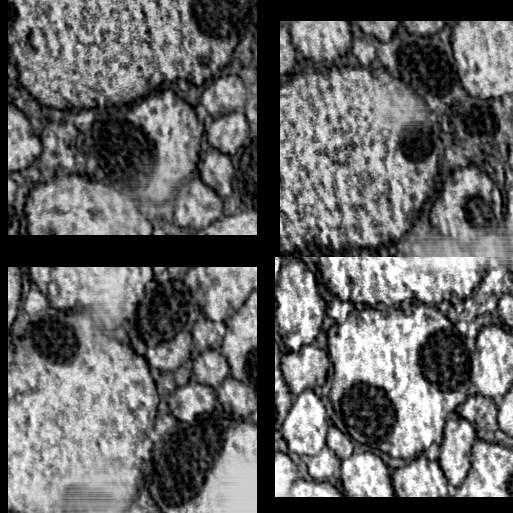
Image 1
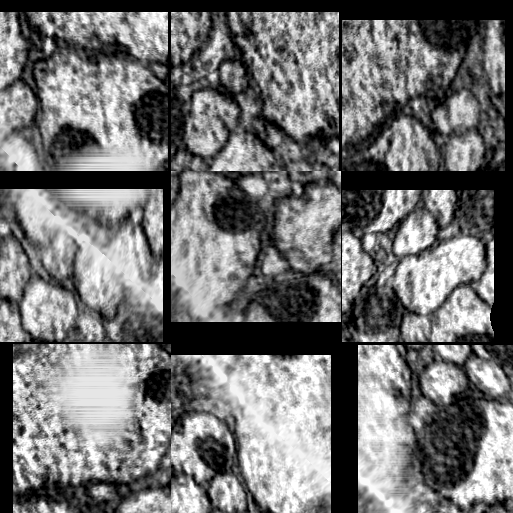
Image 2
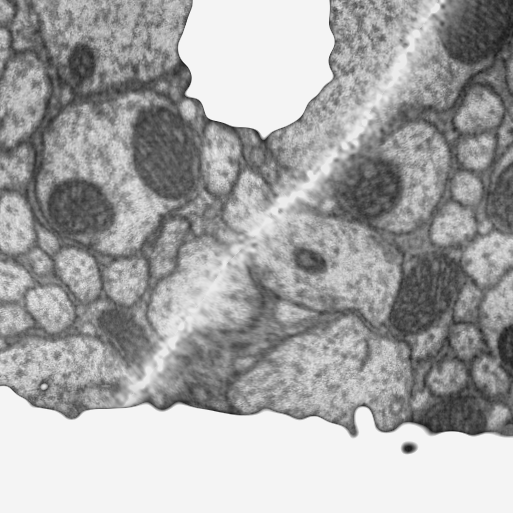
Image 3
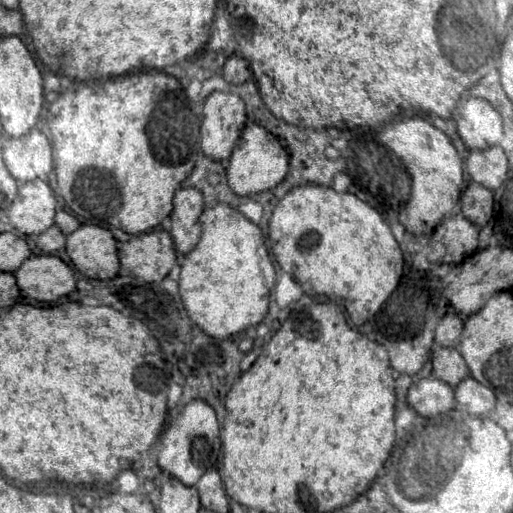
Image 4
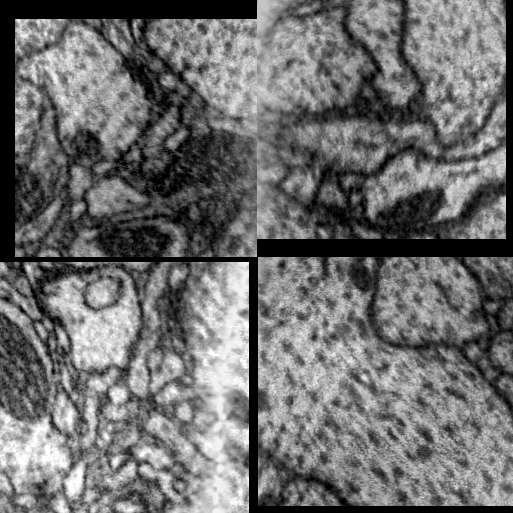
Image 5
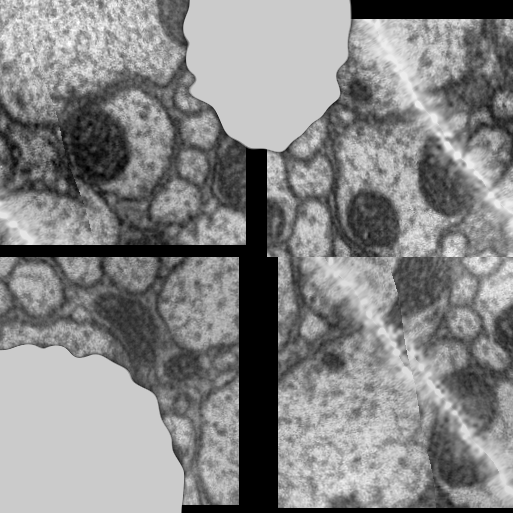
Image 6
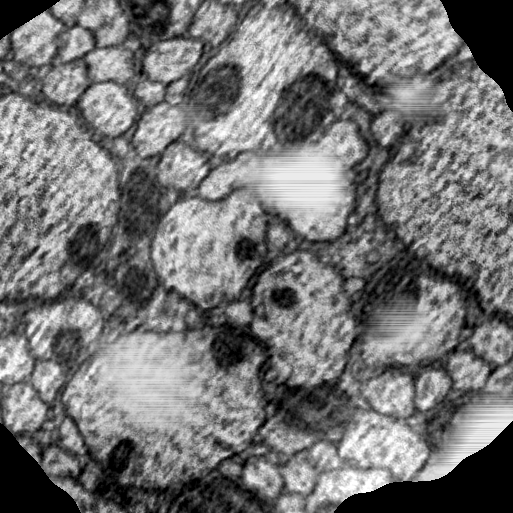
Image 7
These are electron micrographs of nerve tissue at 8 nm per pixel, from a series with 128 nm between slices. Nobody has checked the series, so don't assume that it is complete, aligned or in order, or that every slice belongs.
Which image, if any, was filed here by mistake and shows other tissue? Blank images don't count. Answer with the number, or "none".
5

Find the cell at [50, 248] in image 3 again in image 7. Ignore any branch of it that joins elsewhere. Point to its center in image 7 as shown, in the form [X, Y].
[175, 94]

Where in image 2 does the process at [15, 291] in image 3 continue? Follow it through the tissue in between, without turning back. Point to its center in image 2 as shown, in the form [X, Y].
[13, 269]

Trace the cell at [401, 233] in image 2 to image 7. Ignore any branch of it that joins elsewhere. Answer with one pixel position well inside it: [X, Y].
[390, 394]

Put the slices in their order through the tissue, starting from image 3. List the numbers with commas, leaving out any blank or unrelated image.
3, 6, 4, 7, 1, 2

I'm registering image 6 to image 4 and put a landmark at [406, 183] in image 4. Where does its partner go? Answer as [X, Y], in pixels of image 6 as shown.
[122, 148]

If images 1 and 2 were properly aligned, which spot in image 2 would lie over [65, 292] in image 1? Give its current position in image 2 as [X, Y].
[308, 262]

